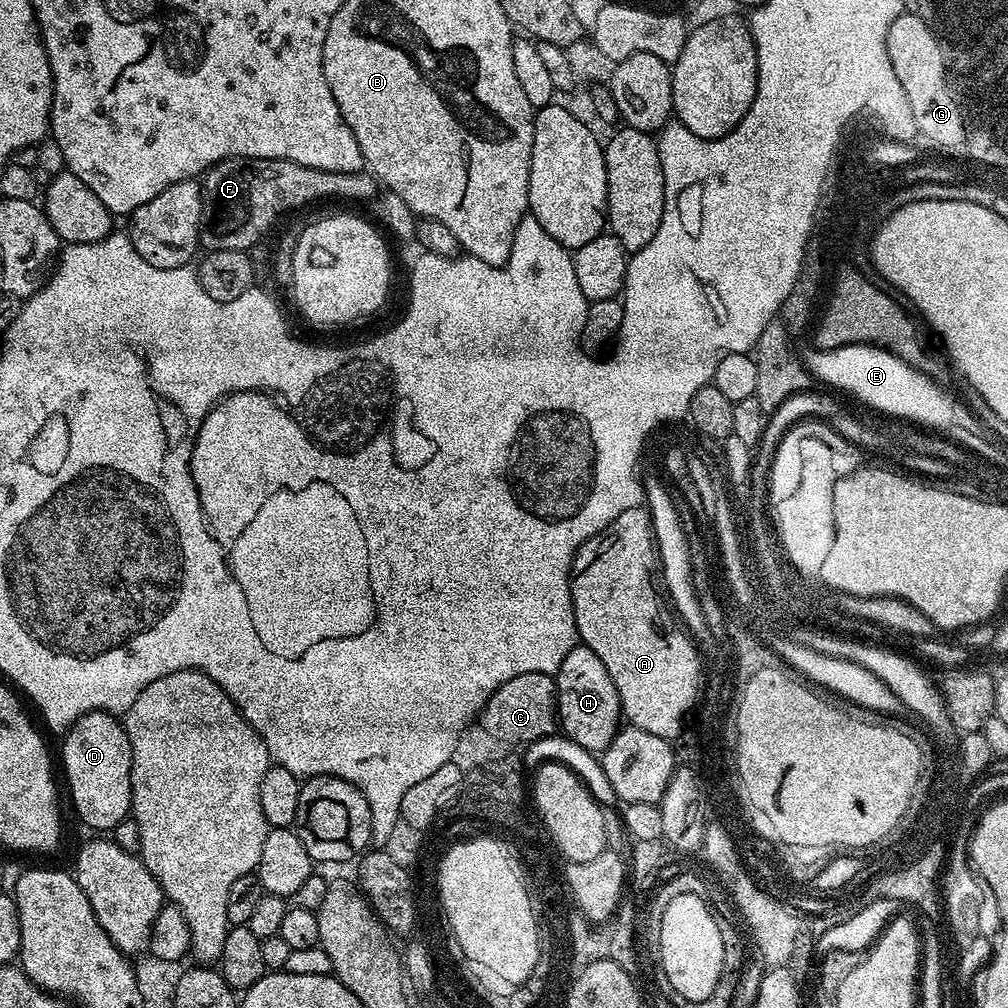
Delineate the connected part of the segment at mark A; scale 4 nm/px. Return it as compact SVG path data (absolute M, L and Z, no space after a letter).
M641 506L618 514L611 528L599 532L578 549L572 557L572 605L579 643L594 650L594 654L602 658L602 666L606 666L610 678L614 678L623 719L638 726L638 730L673 741L686 727L686 702L698 684L696 660L699 661L701 655L692 637L678 623L662 591L656 534L652 531L653 513L646 509Z

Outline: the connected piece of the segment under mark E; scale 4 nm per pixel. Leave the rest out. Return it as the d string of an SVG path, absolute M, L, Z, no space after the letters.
M851 344L845 348L834 350L811 350L803 353L804 367L813 377L832 388L841 388L852 396L857 396L864 404L884 412L885 417L901 417L911 419L912 394L910 394L910 376L918 380L916 376L920 372L900 360L892 352L886 352L883 348L873 348L870 344Z

